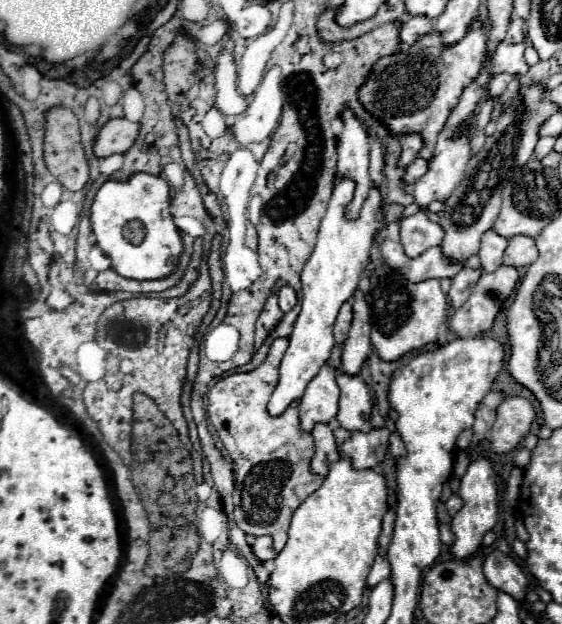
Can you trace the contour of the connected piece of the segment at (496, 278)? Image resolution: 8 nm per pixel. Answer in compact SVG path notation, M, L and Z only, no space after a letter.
M501 265L493 273L483 273L479 277L477 285L473 287L473 293L467 299L467 303L463 307L459 307L459 309L453 311L453 315L451 315L451 331L457 337L471 337L471 335L479 335L479 333L489 331L493 327L499 311L503 309L505 301L515 293L517 283L519 283L519 271L517 271L517 267Z

